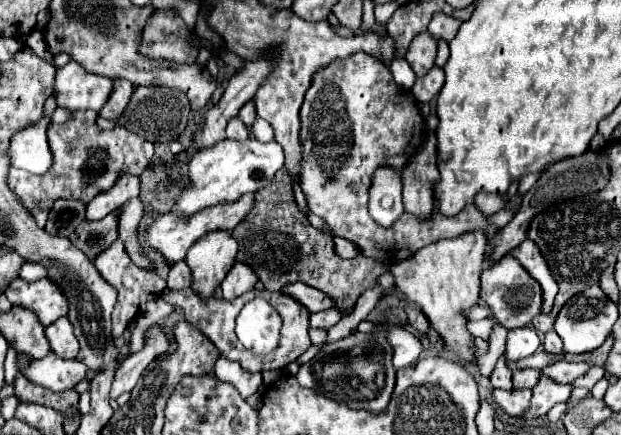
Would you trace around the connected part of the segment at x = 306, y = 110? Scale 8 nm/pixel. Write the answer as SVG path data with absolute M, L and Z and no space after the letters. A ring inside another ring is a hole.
M356 52L330 62L314 74L300 110L300 140L304 148L300 188L306 194L312 214L324 218L334 236L354 242L364 256L382 260L388 266L410 258L438 238L456 238L482 230L486 240L492 242L498 234L488 216L472 204L452 218L434 210L432 220L414 220L414 216L406 216L404 212L394 228L382 228L370 220L368 188L374 168L392 166L400 172L402 164L410 160L410 152L424 140L424 120L416 100L410 96L408 90L394 84L388 66L366 52Z

